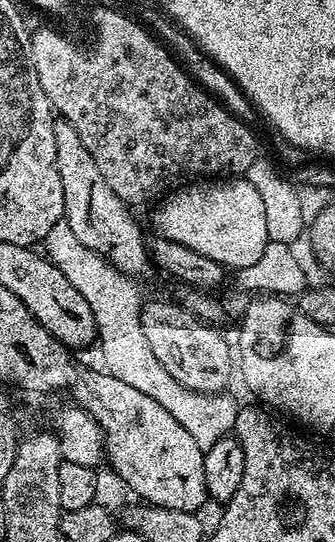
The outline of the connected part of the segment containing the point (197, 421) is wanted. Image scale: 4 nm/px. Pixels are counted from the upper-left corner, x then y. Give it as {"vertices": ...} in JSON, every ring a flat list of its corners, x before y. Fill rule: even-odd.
{"vertices":[[59,222,53,226,51,233,43,241,44,254,60,269,63,277,79,289,83,301,91,305,91,313,95,313,95,323,99,344,101,343,101,359,104,370,111,377,119,377,126,385,139,389,147,397,155,397,202,449,215,445,220,439,226,438,237,426,237,412,239,403,229,396,229,393,220,395,204,395,198,391,187,389,159,365,151,345,147,343,147,336,141,324,141,287,132,275,125,275,120,269,108,263,99,253,87,249,79,237,75,237,74,230,67,222]]}

